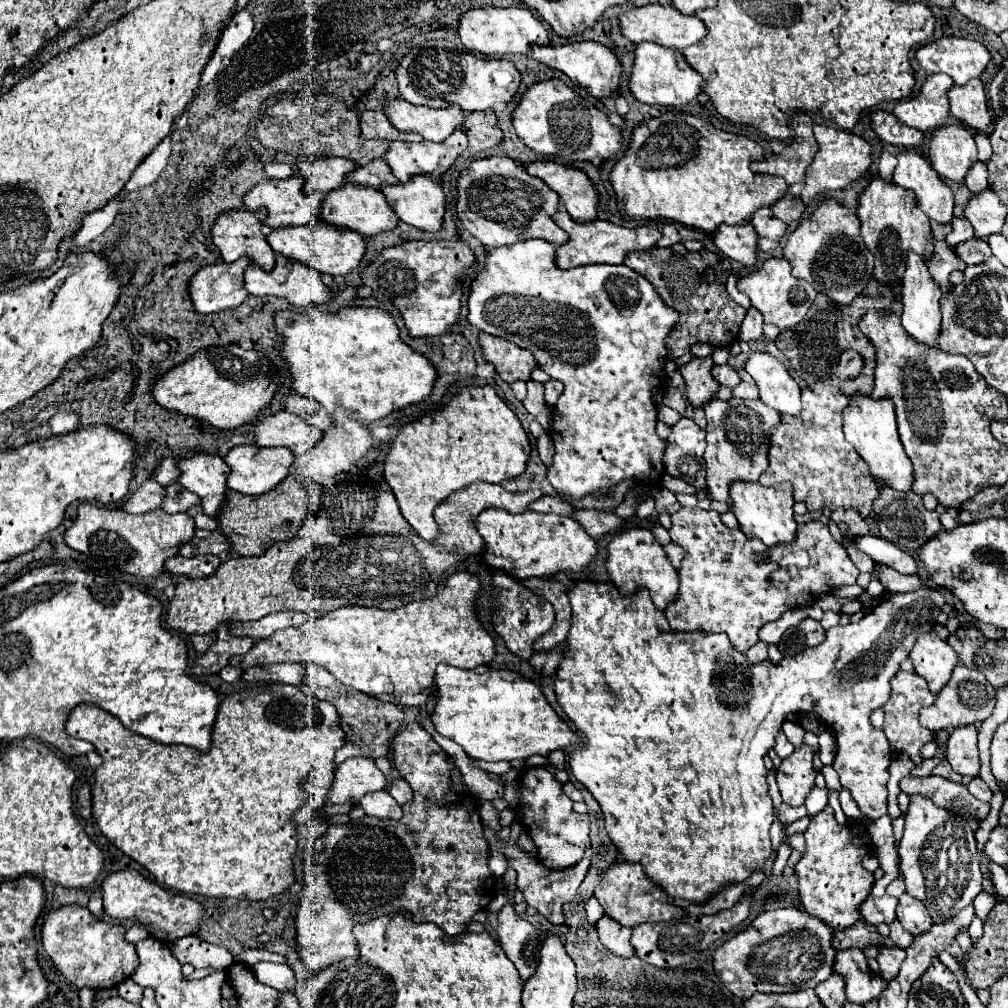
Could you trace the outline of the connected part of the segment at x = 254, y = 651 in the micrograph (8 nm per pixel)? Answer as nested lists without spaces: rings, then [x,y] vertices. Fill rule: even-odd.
[[[461,571],[451,575],[445,581],[445,589],[441,589],[433,599],[413,601],[393,611],[381,611],[373,607],[341,607],[325,613],[317,621],[305,623],[299,629],[281,629],[273,633],[273,637],[257,641],[249,653],[233,657],[231,665],[237,665],[237,669],[245,671],[249,667],[269,663],[315,663],[325,667],[341,683],[381,701],[393,701],[395,705],[407,707],[423,707],[425,701],[435,693],[435,667],[439,663],[447,663],[459,669],[477,669],[481,665],[489,665],[495,657],[495,641],[477,617],[475,597],[479,597],[479,591],[479,577],[475,573]]]

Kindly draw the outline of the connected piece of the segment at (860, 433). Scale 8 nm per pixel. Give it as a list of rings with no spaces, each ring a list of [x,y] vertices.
[[[853,395],[851,407],[843,415],[843,423],[845,423],[847,441],[857,449],[861,459],[869,465],[873,479],[881,487],[889,485],[891,489],[897,489],[897,491],[911,491],[911,487],[913,487],[913,467],[911,467],[911,461],[905,455],[903,445],[899,441],[893,403],[889,399],[873,401],[871,397]]]

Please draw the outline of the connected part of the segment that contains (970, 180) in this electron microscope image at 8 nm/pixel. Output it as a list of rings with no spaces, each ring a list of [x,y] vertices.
[[[977,163],[977,167],[971,167],[967,177],[965,177],[965,185],[969,187],[969,191],[973,195],[989,189],[989,183],[987,183],[987,165]]]

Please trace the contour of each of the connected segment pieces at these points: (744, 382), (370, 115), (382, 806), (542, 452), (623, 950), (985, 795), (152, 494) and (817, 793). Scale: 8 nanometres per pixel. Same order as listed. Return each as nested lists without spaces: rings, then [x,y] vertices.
[[[737,369],[737,371],[741,375],[741,383],[733,389],[733,395],[741,397],[741,399],[759,399],[759,389],[757,389],[755,381],[751,379],[751,375],[745,369]]]
[[[365,111],[361,113],[361,137],[363,139],[387,139],[387,141],[421,141],[417,133],[401,133],[393,127],[389,117],[383,111]]]
[[[389,791],[369,793],[359,801],[359,805],[367,815],[381,817],[381,819],[395,819],[395,821],[401,819],[401,805],[389,795]]]
[[[537,439],[537,451],[539,451],[539,457],[545,465],[551,465],[551,459],[553,459],[553,443],[551,439]]]
[[[601,917],[597,921],[597,933],[601,943],[615,955],[619,957],[633,957],[633,945],[631,945],[631,929],[619,925],[617,921],[613,921],[611,917]]]
[[[975,777],[975,779],[967,785],[967,789],[969,789],[977,799],[981,799],[981,801],[991,801],[991,797],[993,797],[991,787],[989,787],[981,777]]]
[[[149,479],[135,495],[131,495],[129,501],[123,503],[123,509],[127,513],[149,513],[153,509],[159,509],[163,499],[165,499],[165,487]]]
[[[813,785],[813,789],[809,791],[809,797],[805,799],[805,807],[807,807],[809,815],[819,813],[825,805],[827,805],[827,789]]]

